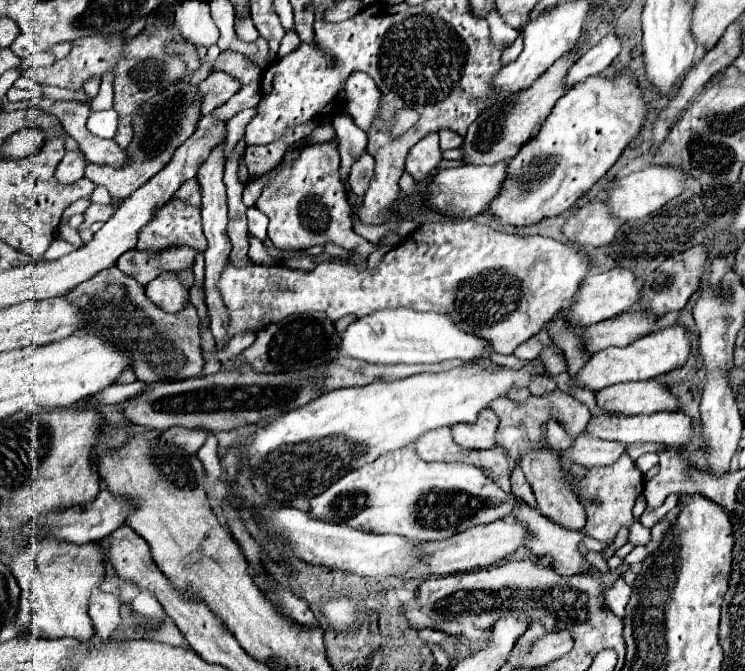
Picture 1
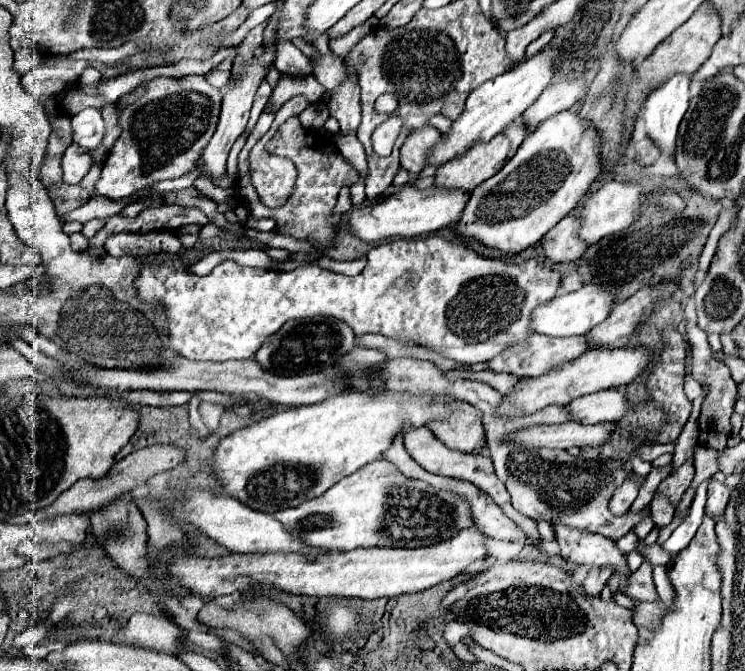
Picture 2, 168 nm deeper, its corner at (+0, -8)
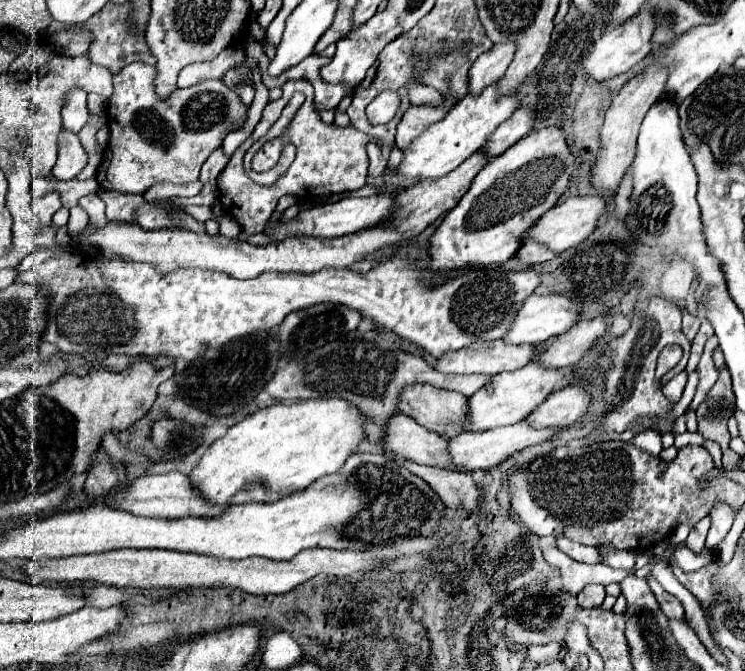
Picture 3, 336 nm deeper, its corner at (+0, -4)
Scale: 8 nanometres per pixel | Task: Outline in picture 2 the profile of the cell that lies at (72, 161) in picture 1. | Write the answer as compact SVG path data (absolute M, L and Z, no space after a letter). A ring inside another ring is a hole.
M71 143L67 151L61 157L61 169L63 169L63 181L69 185L81 183L81 179L87 175L91 167L91 155L85 147L79 147Z

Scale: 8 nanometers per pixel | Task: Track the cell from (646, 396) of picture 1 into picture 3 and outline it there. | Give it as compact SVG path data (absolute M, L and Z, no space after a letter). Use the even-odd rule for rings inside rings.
M571 385L563 391L555 391L527 421L533 427L569 427L587 413L589 405L591 393L583 385Z

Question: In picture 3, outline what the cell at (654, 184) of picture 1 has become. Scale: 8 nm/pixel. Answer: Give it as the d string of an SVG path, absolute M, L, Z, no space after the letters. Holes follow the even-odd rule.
M601 195L569 197L563 203L557 203L551 211L547 211L535 223L535 227L529 231L527 237L533 237L533 239L539 239L541 243L547 243L547 247L551 247L557 253L567 251L567 249L583 243L599 227L599 223L605 219L605 207L607 207L607 201Z

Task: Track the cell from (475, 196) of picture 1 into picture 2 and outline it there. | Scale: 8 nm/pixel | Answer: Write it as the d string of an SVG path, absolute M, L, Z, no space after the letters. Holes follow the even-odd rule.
M403 185L379 203L349 211L347 225L355 237L367 243L381 241L391 235L393 237L415 237L415 235L439 231L443 227L453 227L459 221L467 199L469 199L467 193L455 191L455 189L429 187L421 191L421 189L413 189L411 185Z

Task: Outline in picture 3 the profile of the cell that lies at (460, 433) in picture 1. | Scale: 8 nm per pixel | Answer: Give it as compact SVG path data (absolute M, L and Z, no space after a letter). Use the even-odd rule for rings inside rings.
M411 385L403 395L399 397L399 411L413 417L419 425L423 425L429 431L435 431L447 439L459 435L461 431L469 429L469 417L467 417L467 397L457 391L437 389L433 385Z

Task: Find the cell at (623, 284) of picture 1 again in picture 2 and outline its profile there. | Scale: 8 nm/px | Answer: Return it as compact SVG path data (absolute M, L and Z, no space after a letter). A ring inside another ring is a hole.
M583 285L581 289L561 295L557 299L551 299L551 303L541 303L533 315L531 315L531 331L549 335L549 337L573 337L573 335L585 335L595 325L607 319L609 311L613 307L613 295L601 287L601 285Z

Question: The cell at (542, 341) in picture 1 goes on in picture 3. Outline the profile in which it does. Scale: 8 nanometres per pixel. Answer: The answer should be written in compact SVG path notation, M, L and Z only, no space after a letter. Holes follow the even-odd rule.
M499 341L481 343L475 347L465 347L463 351L453 351L451 355L443 355L439 359L437 371L469 375L469 373L485 373L497 375L503 371L515 371L525 367L535 357L535 345L509 345Z

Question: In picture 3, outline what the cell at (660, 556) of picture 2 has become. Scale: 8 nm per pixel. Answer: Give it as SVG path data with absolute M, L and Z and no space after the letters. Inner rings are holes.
M679 547L679 551L675 551L675 555L673 555L673 563L677 567L681 567L683 571L697 571L697 569L709 565L711 561L713 561L711 551L703 551L703 555L695 555L687 547Z

